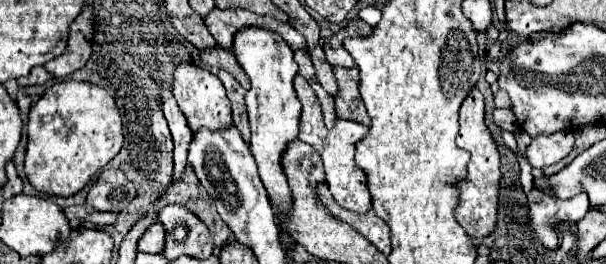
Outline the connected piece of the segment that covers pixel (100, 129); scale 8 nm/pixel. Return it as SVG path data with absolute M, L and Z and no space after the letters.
M57 82L29 110L25 174L35 190L69 198L87 186L119 154L121 146L123 130L115 100L97 84Z

